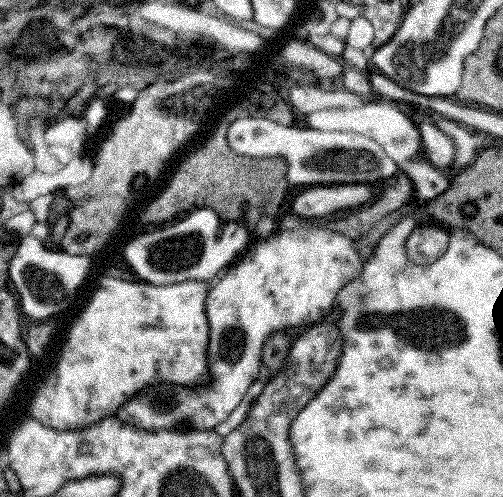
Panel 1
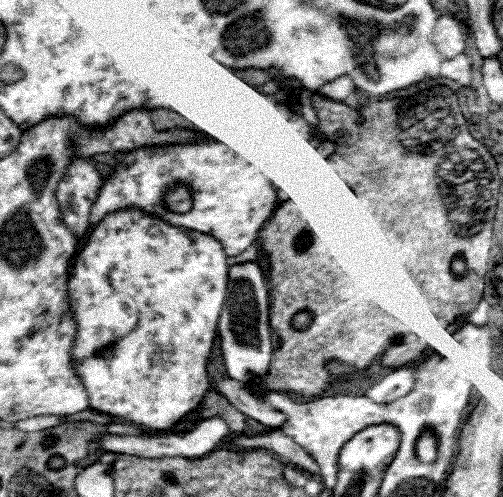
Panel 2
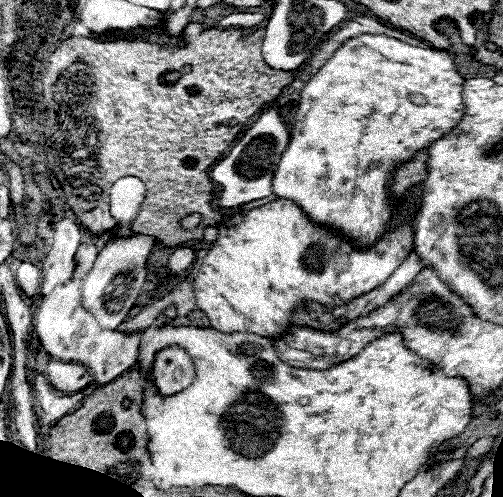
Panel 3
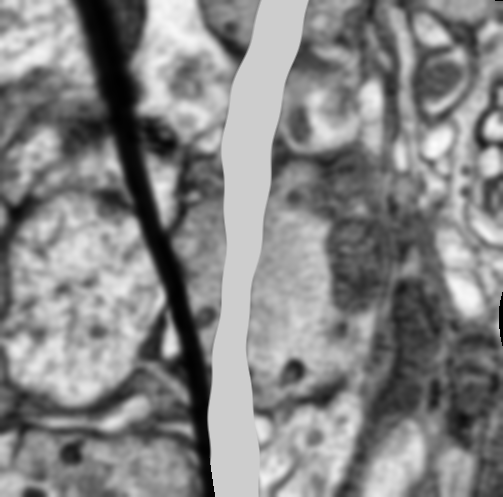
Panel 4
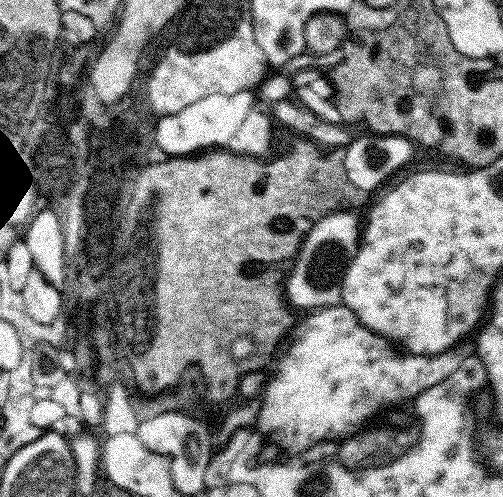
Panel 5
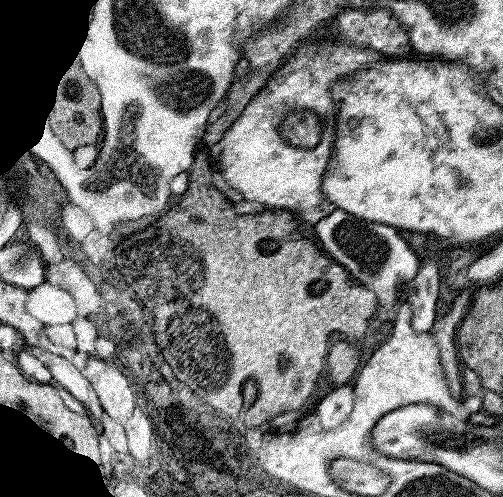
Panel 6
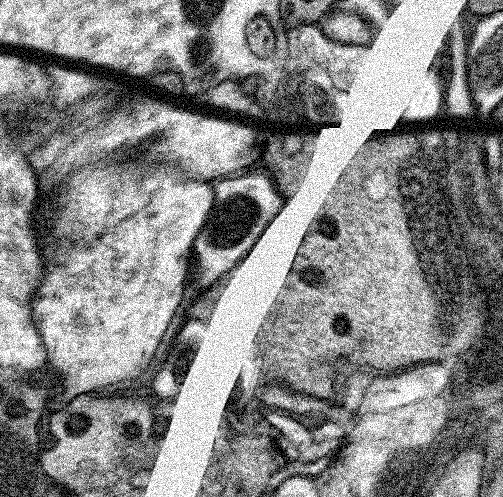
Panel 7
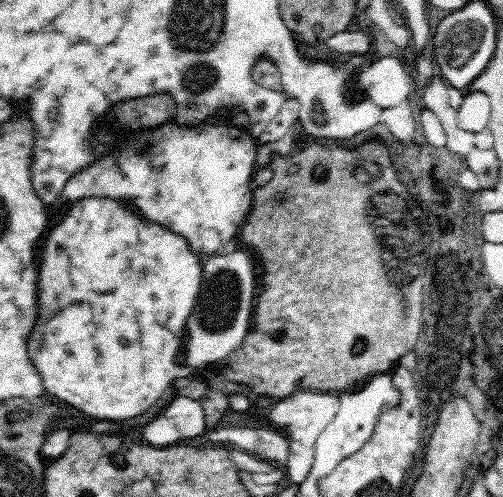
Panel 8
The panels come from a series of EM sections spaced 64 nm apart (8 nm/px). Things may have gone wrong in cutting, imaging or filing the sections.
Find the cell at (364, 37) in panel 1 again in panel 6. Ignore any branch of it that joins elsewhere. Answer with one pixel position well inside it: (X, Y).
(48, 303)

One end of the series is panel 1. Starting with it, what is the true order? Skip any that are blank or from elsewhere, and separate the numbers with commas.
1, 3, 7, 5, 8, 4, 2, 6

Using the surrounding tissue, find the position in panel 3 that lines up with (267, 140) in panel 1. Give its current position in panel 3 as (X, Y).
(126, 207)

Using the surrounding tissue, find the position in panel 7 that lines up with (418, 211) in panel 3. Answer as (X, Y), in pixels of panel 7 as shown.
(34, 210)

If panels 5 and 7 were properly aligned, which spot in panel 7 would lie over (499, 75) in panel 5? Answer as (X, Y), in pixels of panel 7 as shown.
(62, 478)

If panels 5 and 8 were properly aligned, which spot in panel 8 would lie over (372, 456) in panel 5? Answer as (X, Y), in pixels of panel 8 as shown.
(137, 110)

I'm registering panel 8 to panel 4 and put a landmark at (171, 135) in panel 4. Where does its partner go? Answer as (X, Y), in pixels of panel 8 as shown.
(247, 121)

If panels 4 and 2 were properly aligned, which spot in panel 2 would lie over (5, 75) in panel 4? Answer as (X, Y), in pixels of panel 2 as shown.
(28, 121)

